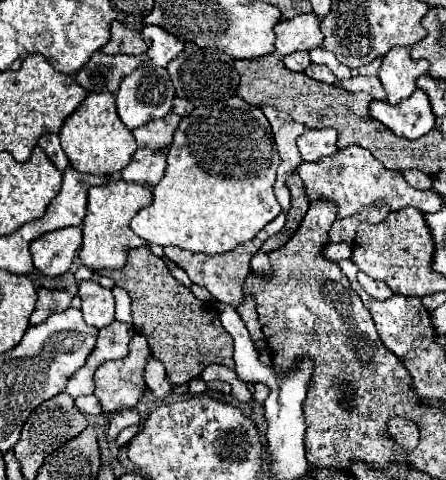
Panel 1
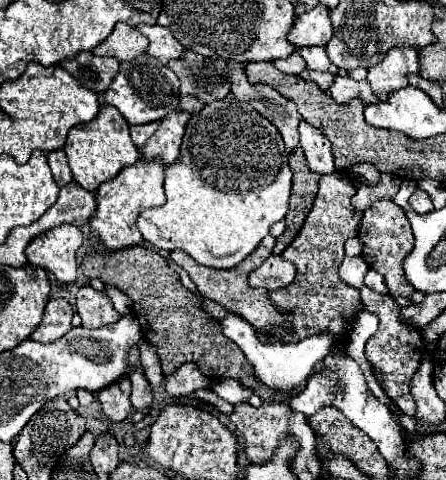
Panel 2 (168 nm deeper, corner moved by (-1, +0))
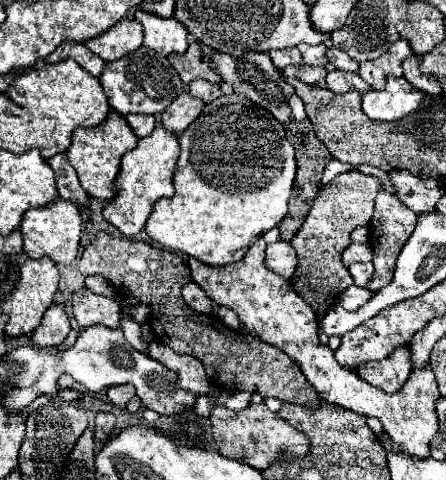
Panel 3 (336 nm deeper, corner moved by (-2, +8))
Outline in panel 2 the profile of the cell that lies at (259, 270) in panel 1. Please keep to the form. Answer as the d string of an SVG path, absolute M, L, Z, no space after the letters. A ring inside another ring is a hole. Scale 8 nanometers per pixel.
M269 256L259 268L249 274L251 288L277 290L291 284L295 278L295 266L281 256Z

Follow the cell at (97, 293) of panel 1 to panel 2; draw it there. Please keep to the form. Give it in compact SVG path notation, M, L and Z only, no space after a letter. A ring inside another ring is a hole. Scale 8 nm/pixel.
M89 284L81 286L77 292L77 312L85 328L101 328L121 318L121 314L113 308L111 300Z

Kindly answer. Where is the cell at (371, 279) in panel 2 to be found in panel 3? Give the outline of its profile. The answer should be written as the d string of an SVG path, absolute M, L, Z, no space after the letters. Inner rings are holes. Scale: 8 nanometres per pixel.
M360 262L360 264L350 264L348 270L350 270L352 278L354 278L354 284L358 284L358 286L366 286L366 282L372 278L374 266L372 266L372 262L366 262L366 264Z

